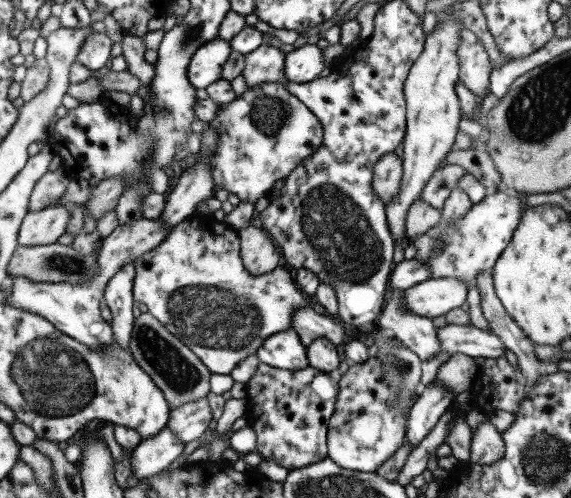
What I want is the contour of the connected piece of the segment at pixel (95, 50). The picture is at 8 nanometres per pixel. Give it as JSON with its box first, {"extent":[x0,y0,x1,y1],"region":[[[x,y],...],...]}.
{"extent":[75,30,112,70],"region":[[[92,30],[90,34],[86,34],[84,44],[78,50],[75,61],[89,70],[100,69],[110,59],[112,44],[106,32],[100,33]]]}

